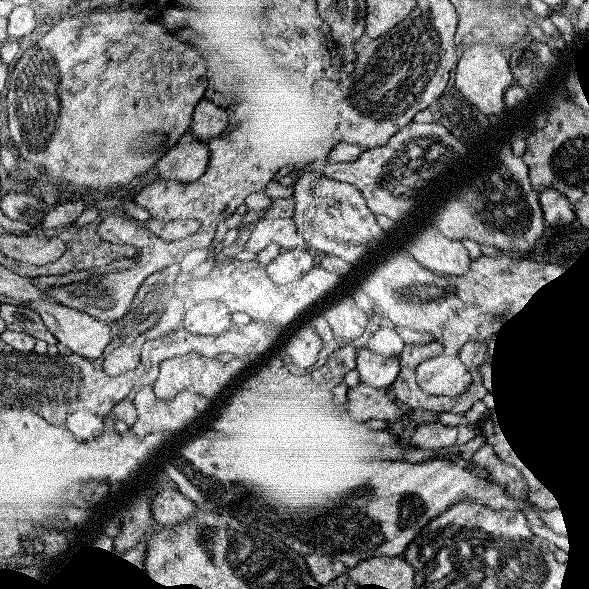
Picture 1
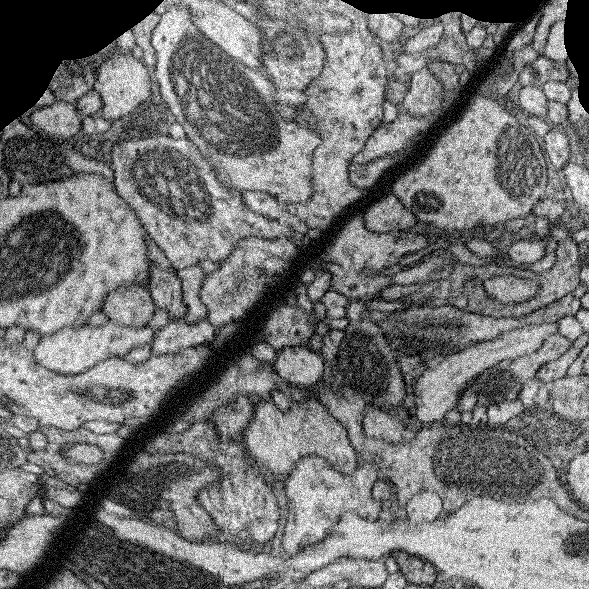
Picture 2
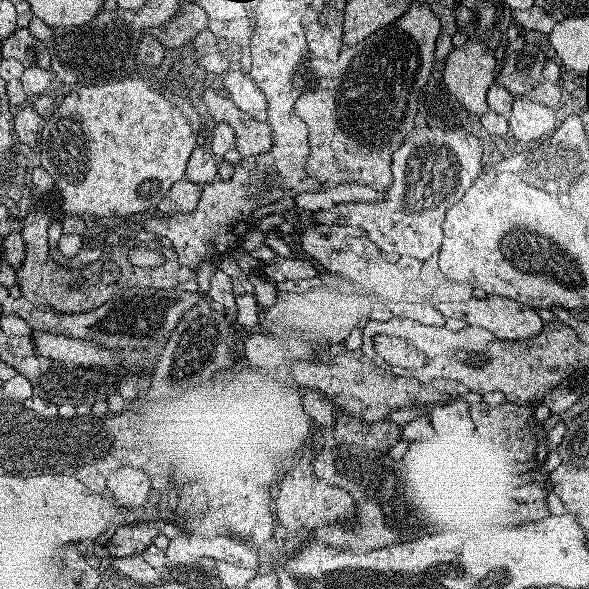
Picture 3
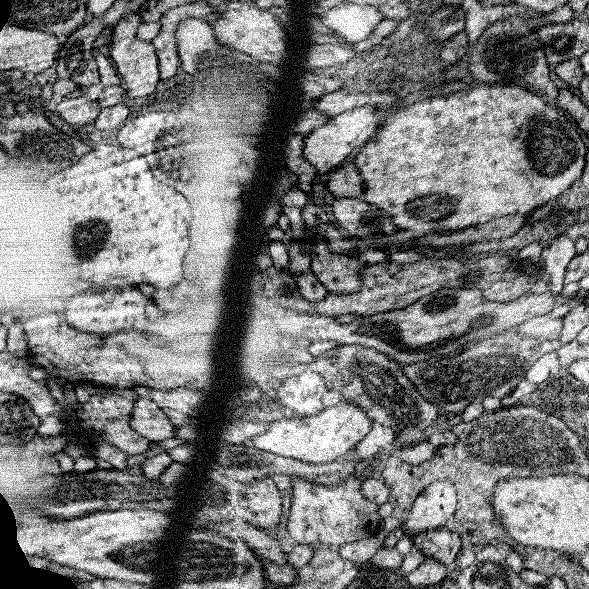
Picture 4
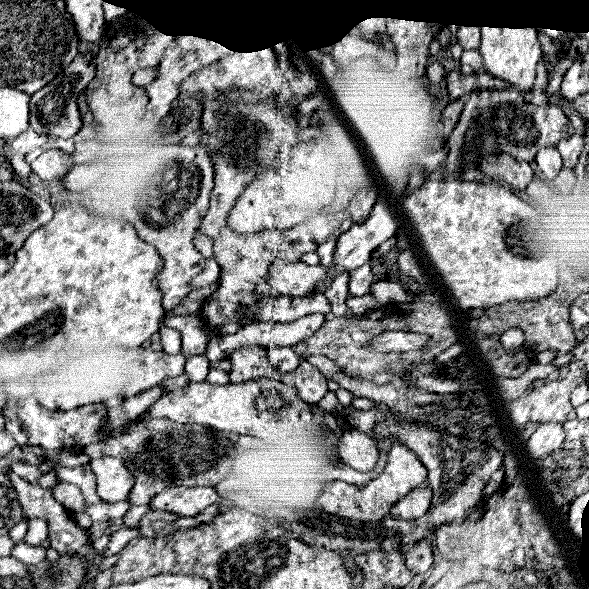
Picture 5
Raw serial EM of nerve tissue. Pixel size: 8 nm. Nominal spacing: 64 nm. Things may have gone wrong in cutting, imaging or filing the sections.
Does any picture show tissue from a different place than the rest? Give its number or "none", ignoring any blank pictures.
none

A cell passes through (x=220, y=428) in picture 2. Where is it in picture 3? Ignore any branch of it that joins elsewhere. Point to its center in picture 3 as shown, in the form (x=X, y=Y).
(x=322, y=414)

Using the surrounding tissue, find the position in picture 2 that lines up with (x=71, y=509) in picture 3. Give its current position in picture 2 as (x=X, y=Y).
(x=469, y=541)

